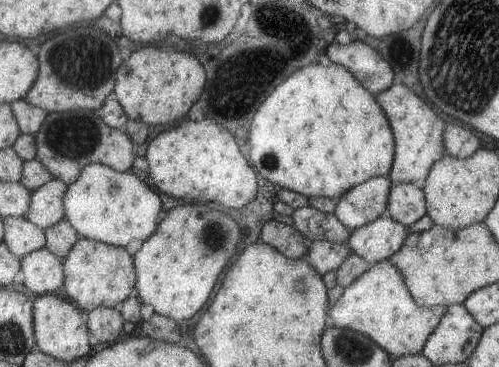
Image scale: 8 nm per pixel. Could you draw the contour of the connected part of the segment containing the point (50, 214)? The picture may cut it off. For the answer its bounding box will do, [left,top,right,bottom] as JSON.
[27,179,69,229]

